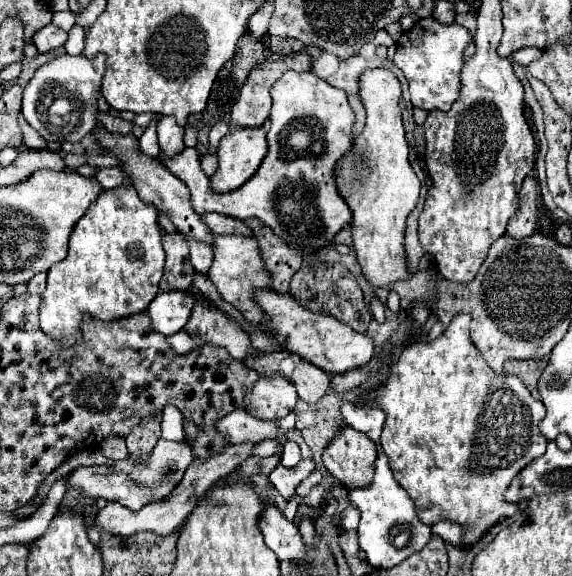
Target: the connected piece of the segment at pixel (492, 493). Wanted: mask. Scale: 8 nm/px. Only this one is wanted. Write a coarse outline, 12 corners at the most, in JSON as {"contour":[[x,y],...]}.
{"contour":[[456,315],[362,403],[422,523],[472,545],[546,411]]}

